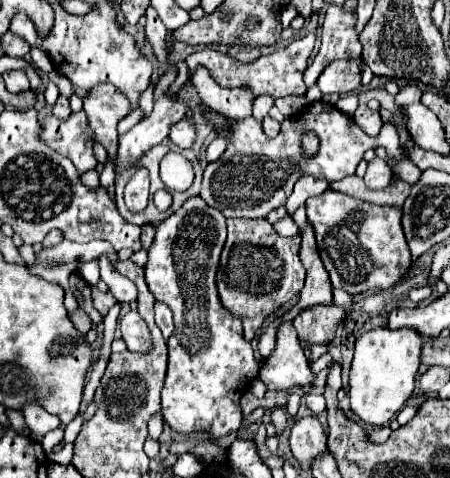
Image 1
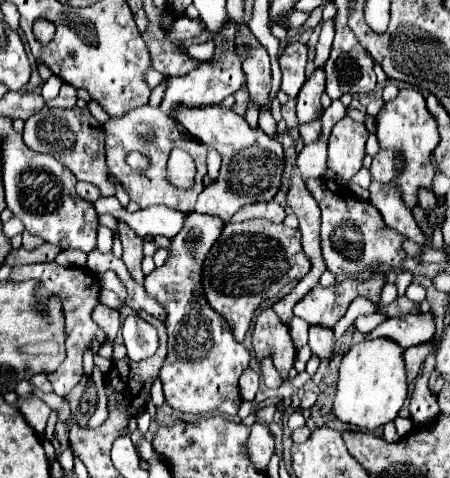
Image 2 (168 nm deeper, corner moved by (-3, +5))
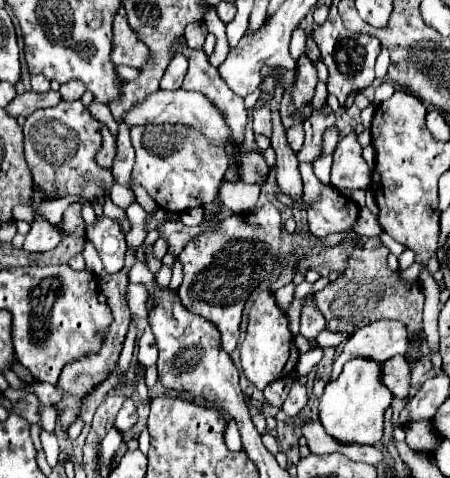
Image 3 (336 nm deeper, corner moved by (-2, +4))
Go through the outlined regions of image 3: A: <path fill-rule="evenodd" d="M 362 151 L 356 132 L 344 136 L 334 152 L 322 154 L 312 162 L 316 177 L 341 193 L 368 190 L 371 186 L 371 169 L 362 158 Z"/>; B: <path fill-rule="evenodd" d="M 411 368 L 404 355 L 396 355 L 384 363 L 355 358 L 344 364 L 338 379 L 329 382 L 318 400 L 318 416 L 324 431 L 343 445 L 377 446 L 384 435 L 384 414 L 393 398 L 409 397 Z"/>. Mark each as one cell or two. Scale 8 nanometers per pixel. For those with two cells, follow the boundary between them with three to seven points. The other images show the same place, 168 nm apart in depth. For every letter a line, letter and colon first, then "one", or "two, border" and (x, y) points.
A: two, border (333, 152), (330, 168), (329, 184)
B: two, border (381, 364), (380, 380), (393, 397)

